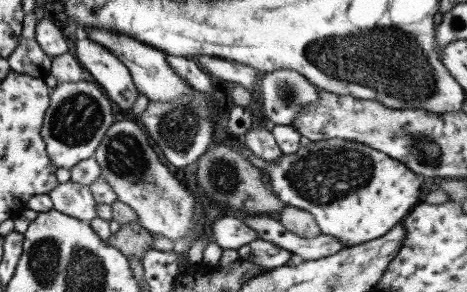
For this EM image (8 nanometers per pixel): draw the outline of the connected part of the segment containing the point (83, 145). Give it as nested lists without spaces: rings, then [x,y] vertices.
[[[89,81],[57,83],[50,89],[49,102],[40,135],[51,164],[56,168],[70,168],[81,160],[89,158],[97,148],[101,137],[113,122],[108,96]]]

